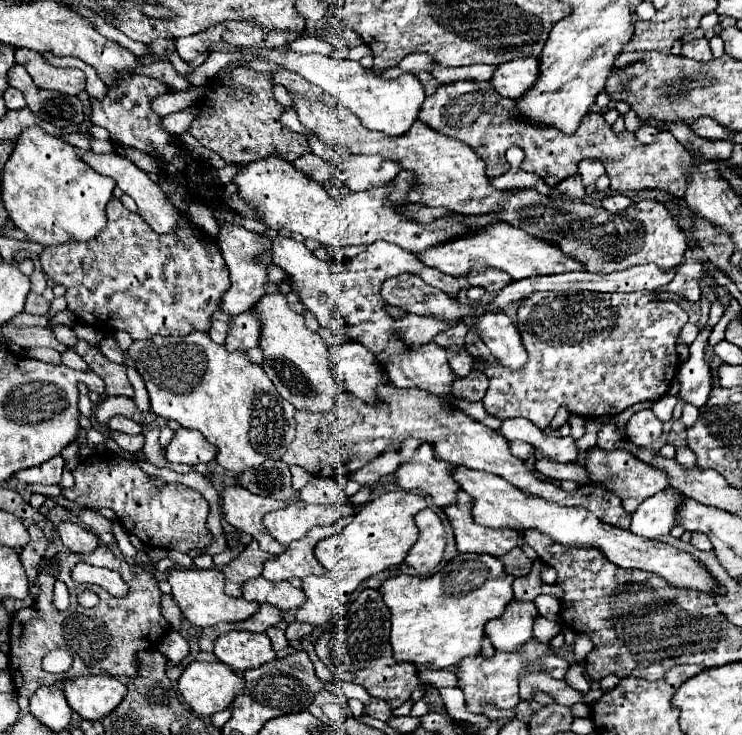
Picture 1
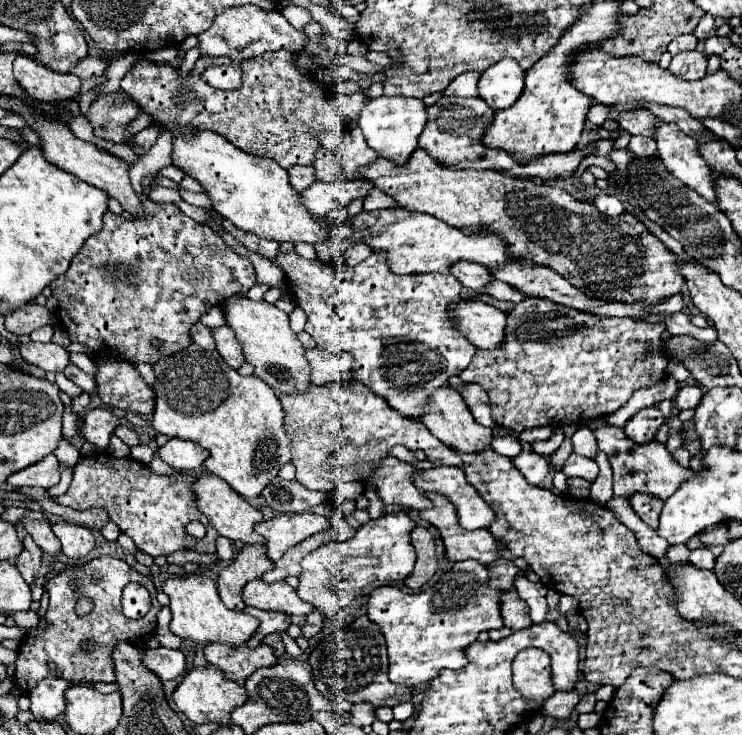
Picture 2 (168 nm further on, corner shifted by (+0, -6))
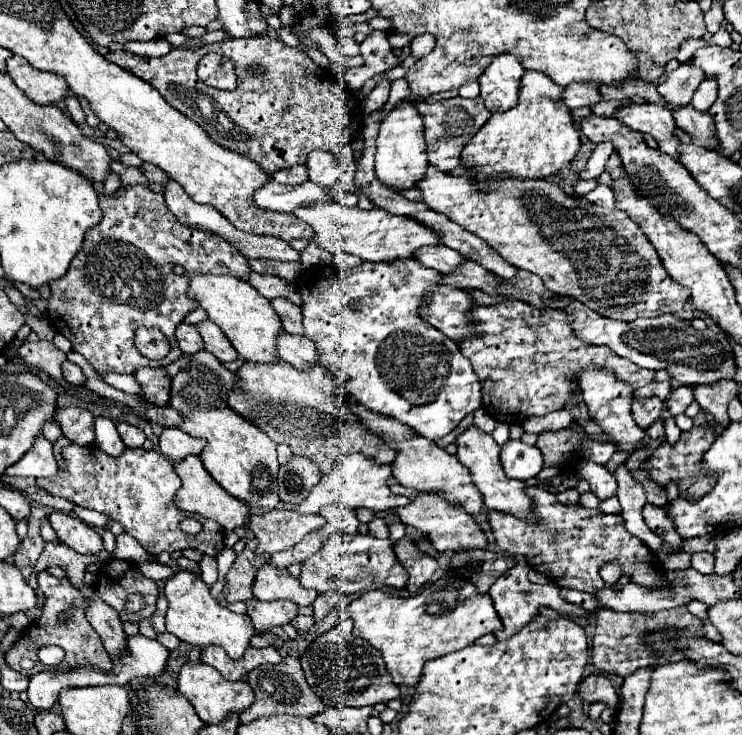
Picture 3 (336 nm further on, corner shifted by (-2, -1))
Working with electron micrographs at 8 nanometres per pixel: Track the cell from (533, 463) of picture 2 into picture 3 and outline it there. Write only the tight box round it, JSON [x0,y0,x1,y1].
[500,439,544,481]

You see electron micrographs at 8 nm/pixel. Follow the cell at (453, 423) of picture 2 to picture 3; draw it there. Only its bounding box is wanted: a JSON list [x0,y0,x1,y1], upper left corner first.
[456,427,536,521]

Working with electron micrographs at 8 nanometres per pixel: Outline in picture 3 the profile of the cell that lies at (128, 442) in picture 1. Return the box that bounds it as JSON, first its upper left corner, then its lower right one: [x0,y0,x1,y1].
[94,417,126,457]

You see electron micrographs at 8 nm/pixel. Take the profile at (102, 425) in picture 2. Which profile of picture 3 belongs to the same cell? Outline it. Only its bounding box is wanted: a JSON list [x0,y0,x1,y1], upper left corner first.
[54,407,94,445]

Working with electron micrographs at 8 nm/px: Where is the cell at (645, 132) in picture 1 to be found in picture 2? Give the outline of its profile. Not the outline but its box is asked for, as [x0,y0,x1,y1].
[628,136,656,156]

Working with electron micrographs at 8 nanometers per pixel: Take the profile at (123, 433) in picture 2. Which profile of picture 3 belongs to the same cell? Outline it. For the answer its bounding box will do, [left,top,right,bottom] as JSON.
[116,423,146,447]

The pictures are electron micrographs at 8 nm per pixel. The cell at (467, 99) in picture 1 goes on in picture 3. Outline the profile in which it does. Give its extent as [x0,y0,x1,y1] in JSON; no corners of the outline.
[416,97,490,171]

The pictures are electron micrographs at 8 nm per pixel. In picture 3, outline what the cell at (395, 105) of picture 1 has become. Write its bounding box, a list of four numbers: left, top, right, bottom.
[376,101,428,191]

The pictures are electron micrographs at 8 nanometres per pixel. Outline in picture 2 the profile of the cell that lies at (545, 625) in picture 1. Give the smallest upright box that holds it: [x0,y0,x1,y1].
[516,570,548,624]

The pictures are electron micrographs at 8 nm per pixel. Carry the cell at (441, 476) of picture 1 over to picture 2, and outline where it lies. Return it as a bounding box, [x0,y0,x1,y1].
[370,456,434,510]

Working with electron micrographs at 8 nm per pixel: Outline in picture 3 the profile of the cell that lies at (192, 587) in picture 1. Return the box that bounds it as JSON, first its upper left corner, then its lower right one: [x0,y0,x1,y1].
[164,571,256,659]

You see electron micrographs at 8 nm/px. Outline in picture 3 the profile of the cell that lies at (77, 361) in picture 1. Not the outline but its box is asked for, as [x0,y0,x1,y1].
[62,361,84,385]

